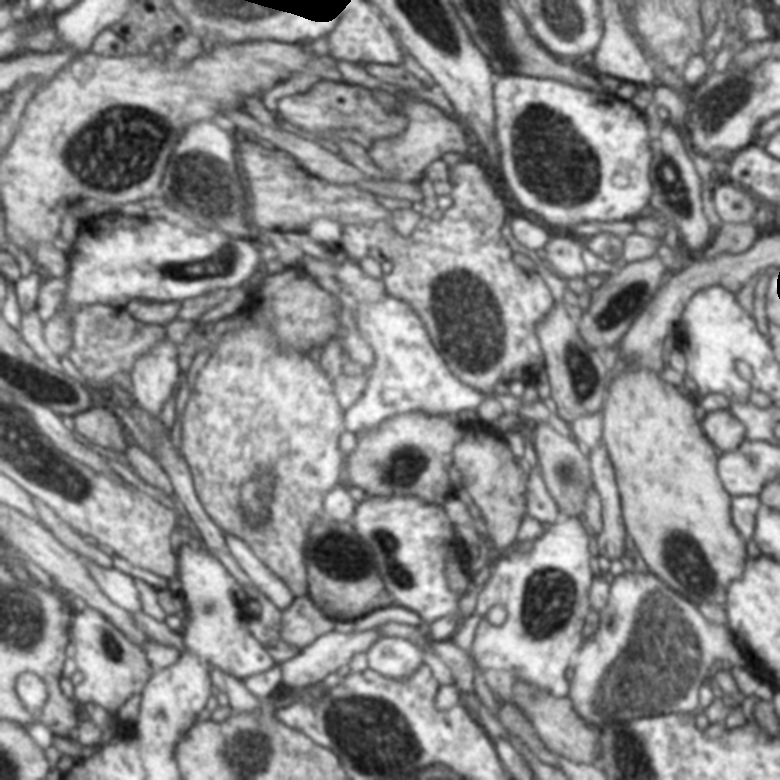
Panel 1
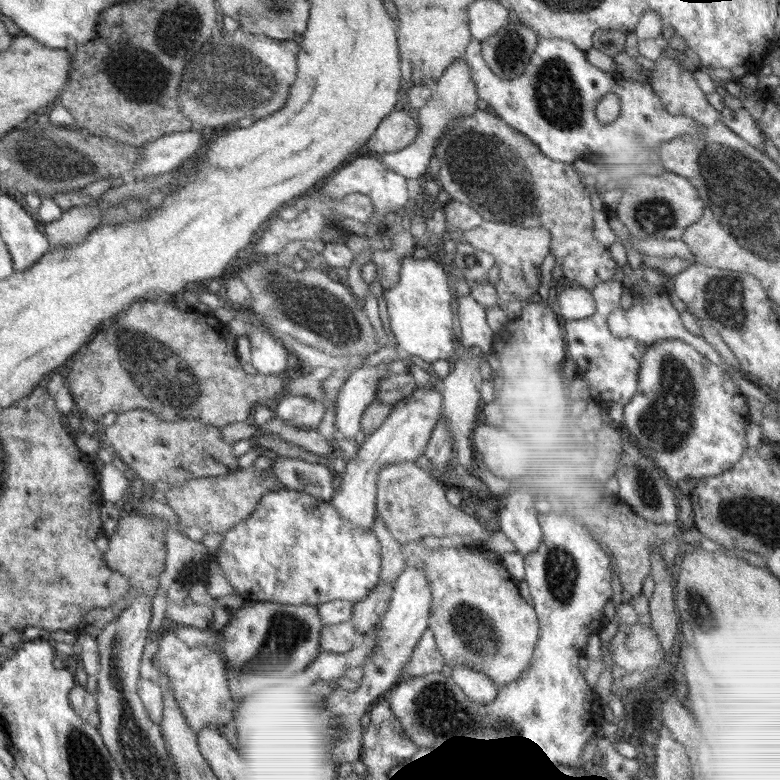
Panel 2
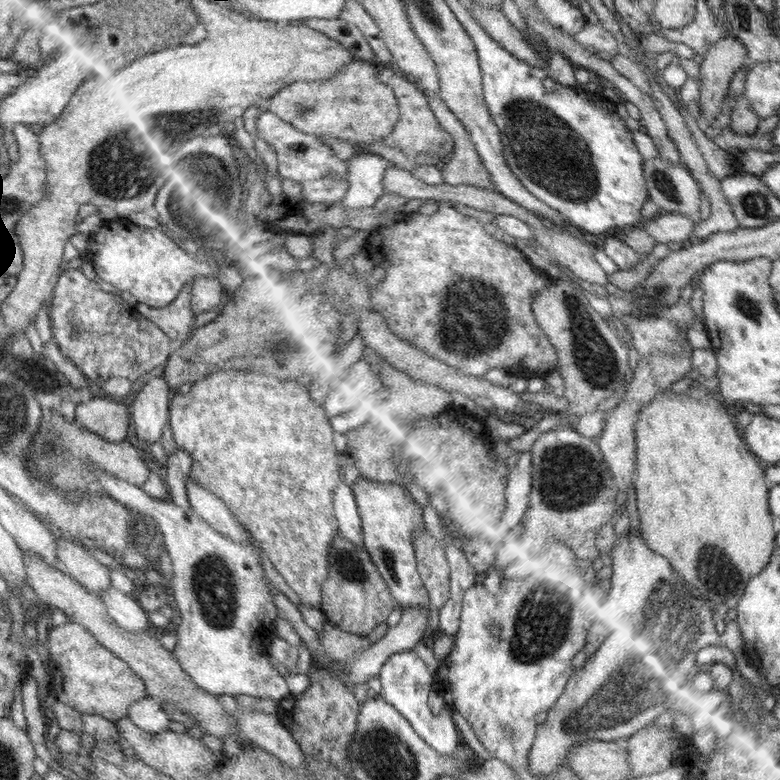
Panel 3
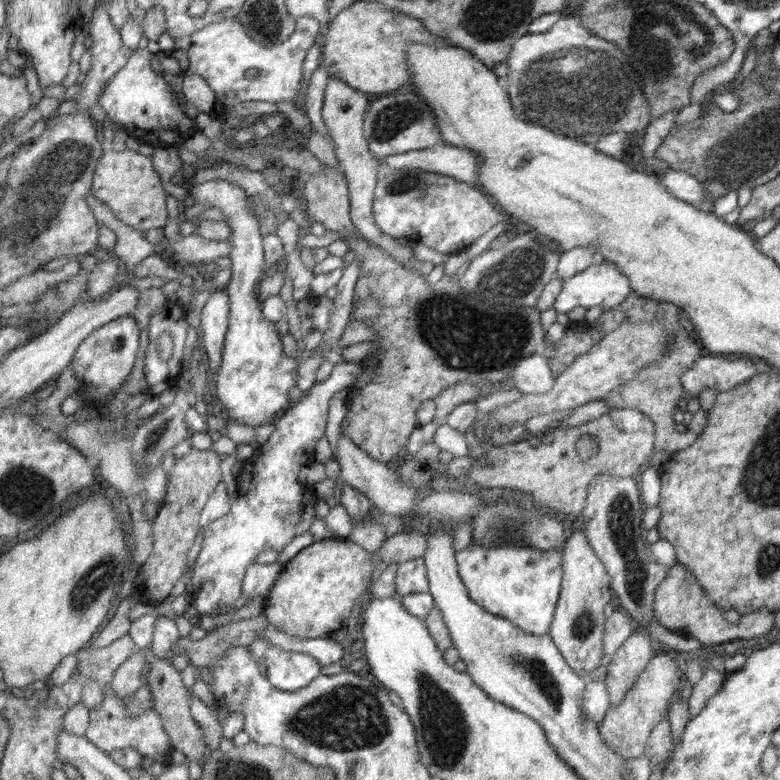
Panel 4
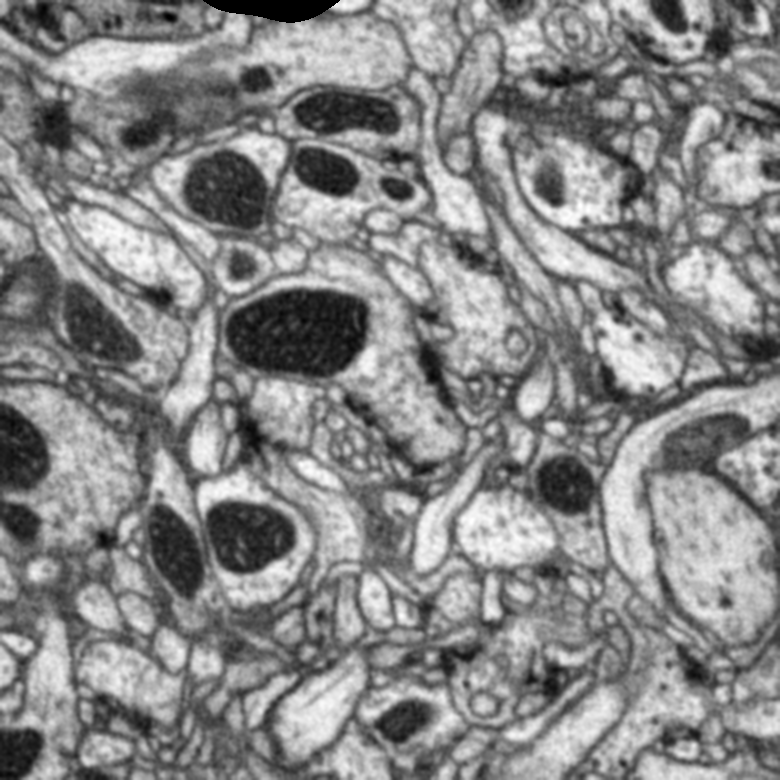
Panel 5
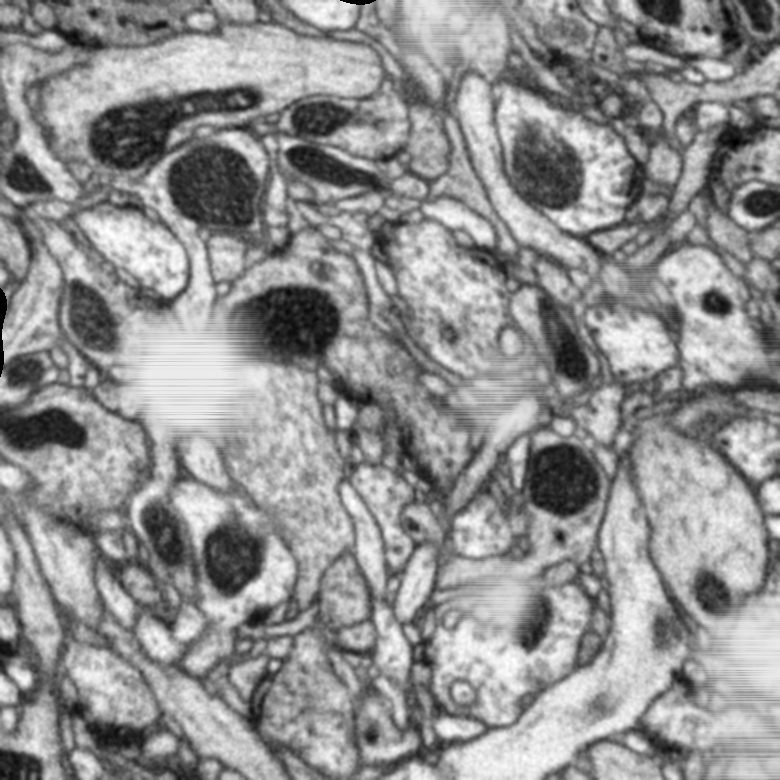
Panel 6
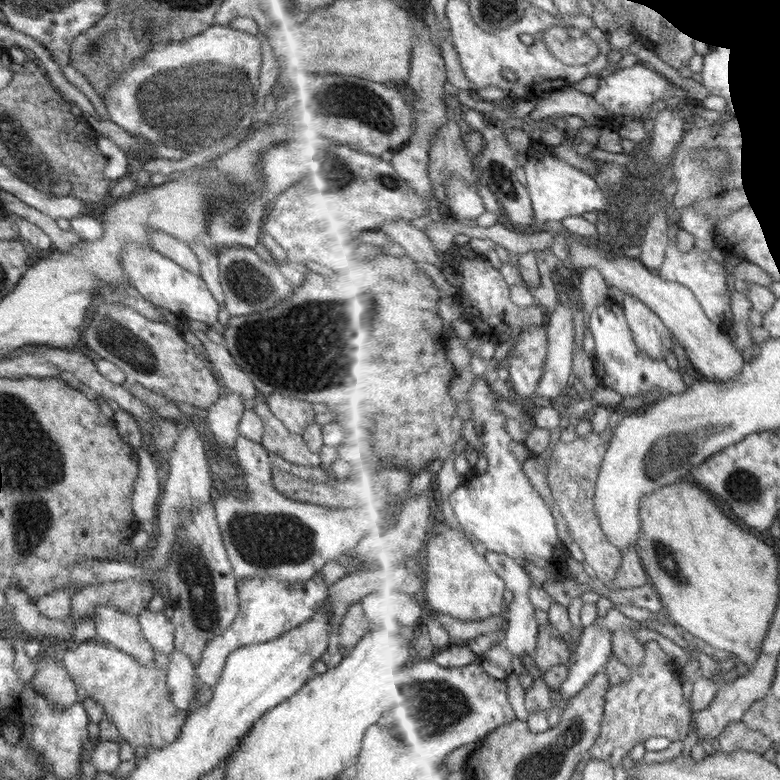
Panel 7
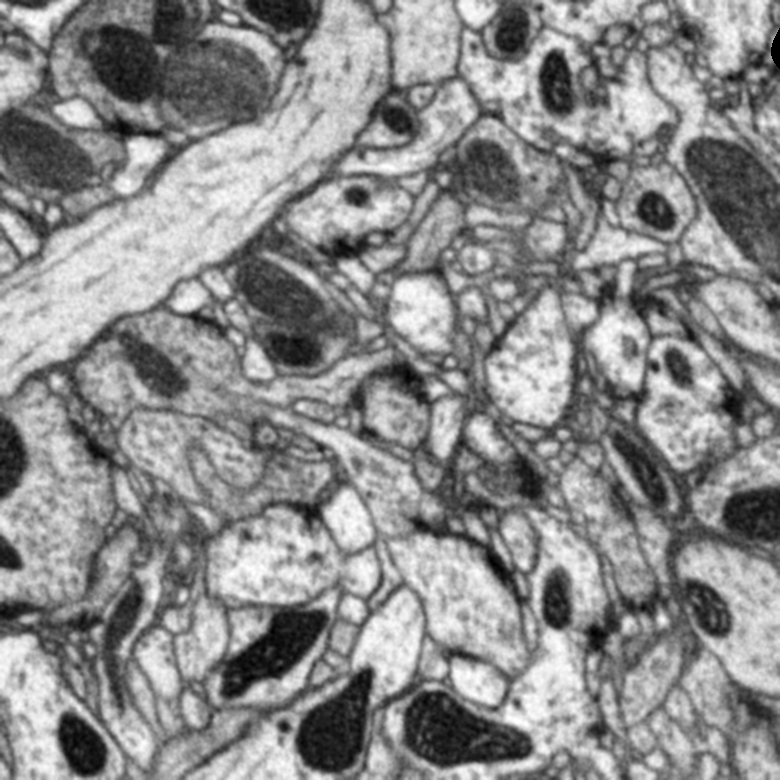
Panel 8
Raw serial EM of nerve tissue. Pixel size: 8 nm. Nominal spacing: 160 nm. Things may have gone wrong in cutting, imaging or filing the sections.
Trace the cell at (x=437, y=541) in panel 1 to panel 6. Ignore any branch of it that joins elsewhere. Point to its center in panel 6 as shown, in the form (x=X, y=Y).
(x=385, y=493)

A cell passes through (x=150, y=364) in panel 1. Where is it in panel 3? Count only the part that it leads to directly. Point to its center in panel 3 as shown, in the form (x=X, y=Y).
(x=151, y=407)

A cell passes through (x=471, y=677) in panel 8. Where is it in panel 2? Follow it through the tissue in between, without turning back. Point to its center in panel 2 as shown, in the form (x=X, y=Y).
(x=478, y=687)

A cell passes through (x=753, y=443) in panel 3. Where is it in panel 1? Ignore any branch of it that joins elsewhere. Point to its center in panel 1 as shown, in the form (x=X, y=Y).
(x=722, y=429)

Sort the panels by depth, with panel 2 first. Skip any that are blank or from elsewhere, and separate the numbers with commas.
2, 8, 4, 7, 5, 6, 3, 1

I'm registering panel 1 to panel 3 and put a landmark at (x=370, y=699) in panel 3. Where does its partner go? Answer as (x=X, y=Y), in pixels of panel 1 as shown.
(x=357, y=677)

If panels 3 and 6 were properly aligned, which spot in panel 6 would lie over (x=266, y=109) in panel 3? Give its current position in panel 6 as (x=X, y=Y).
(x=277, y=111)

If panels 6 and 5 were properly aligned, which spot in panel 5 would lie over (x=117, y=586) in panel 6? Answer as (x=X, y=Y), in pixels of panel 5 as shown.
(x=122, y=582)

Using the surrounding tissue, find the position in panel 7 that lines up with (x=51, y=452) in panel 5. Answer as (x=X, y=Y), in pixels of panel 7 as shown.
(x=68, y=444)

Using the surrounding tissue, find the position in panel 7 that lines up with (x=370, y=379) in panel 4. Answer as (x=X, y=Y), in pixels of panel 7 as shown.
(x=419, y=370)

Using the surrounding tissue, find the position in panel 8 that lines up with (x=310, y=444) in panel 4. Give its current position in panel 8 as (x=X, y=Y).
(x=467, y=437)

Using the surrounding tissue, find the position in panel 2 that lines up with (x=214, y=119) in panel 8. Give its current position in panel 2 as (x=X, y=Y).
(x=214, y=121)

